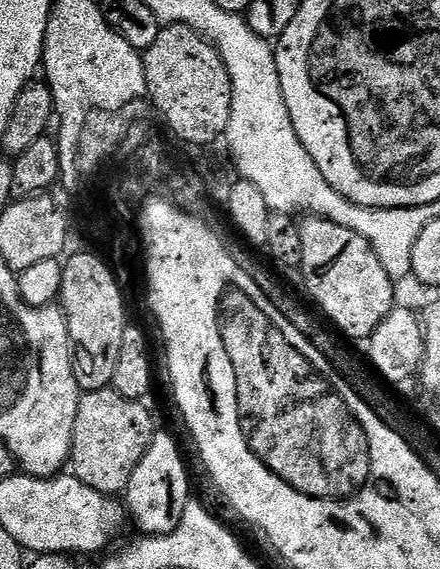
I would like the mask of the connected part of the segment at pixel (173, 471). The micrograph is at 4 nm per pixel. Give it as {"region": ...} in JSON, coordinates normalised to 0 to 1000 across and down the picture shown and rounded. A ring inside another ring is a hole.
{"region":[[[352,761],[350,779],[327,808],[300,830],[300,844],[291,844],[291,858],[282,870],[282,889],[305,909],[305,917],[332,942],[375,940],[395,935],[418,907],[420,889],[436,877],[432,840],[423,835],[423,819],[414,814],[414,798],[386,763]]]}

